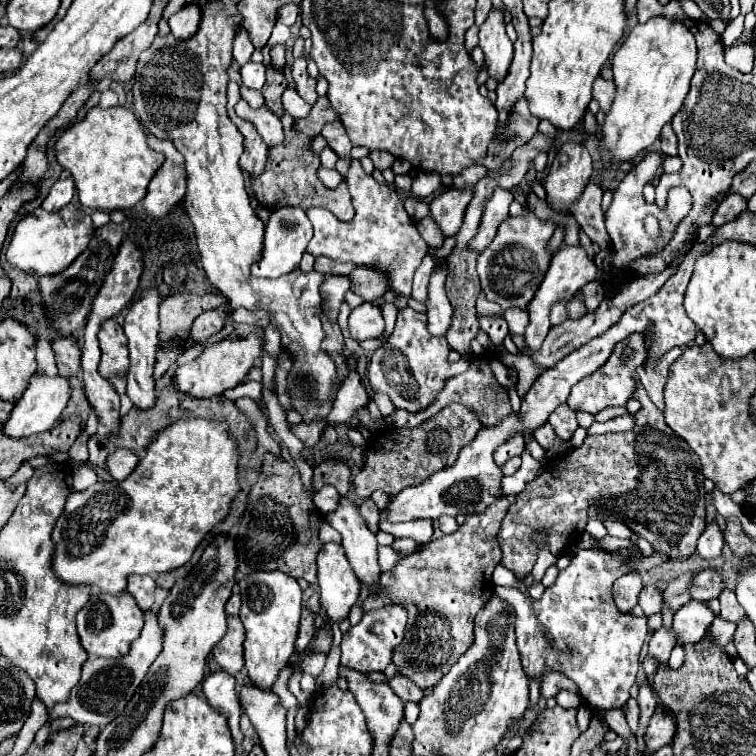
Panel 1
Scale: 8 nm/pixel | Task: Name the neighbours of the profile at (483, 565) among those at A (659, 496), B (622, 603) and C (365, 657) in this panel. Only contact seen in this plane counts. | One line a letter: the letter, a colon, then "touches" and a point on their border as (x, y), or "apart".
A: touches (497, 533)
B: apart
C: touches (404, 630)

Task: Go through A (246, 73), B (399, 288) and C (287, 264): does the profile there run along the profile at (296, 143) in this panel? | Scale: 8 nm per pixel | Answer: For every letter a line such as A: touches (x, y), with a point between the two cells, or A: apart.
A: touches (265, 78)
B: touches (333, 212)
C: touches (289, 205)

